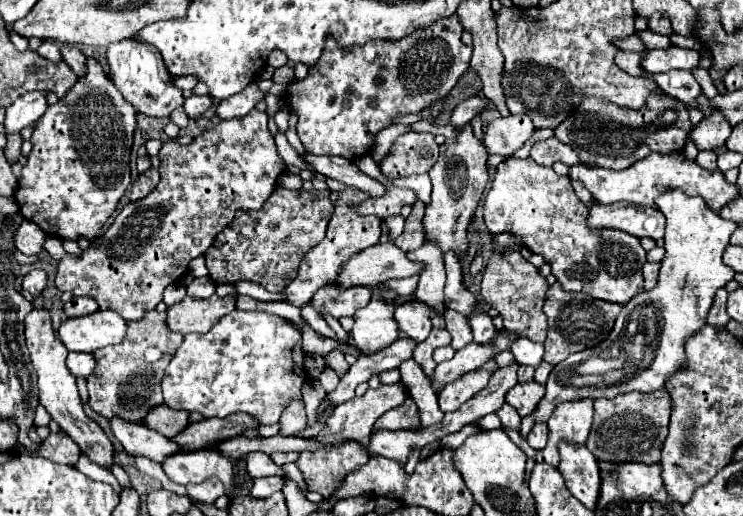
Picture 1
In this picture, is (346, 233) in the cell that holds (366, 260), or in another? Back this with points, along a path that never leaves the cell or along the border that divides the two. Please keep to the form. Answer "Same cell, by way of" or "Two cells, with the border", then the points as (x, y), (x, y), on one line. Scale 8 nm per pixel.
Two cells, with the border (334, 282), (335, 277), (339, 276), (343, 265), (346, 265), (348, 260), (351, 260), (358, 252), (379, 243)

